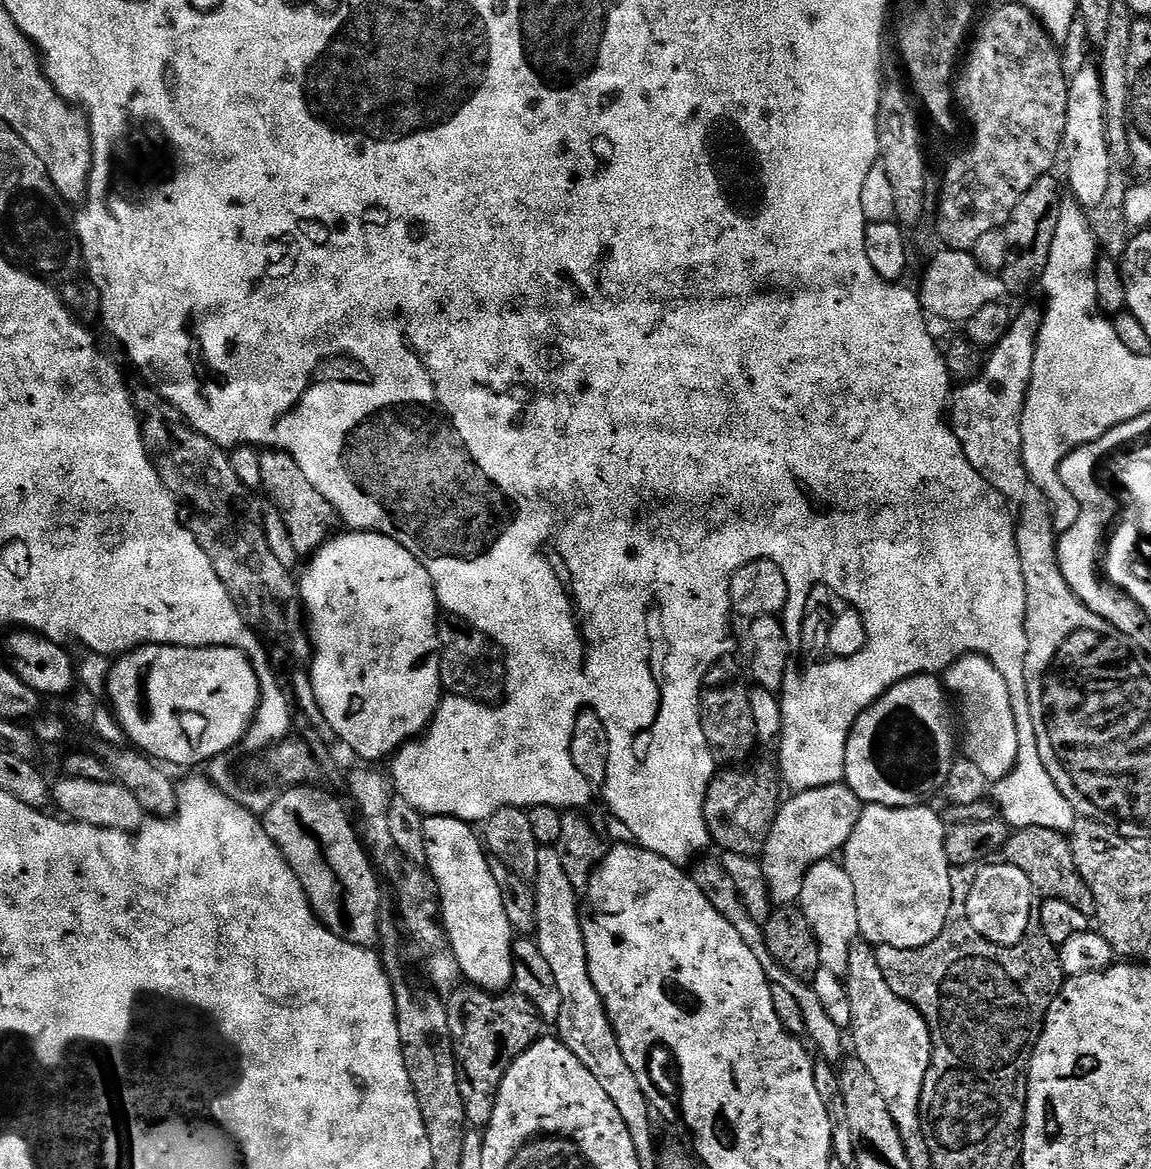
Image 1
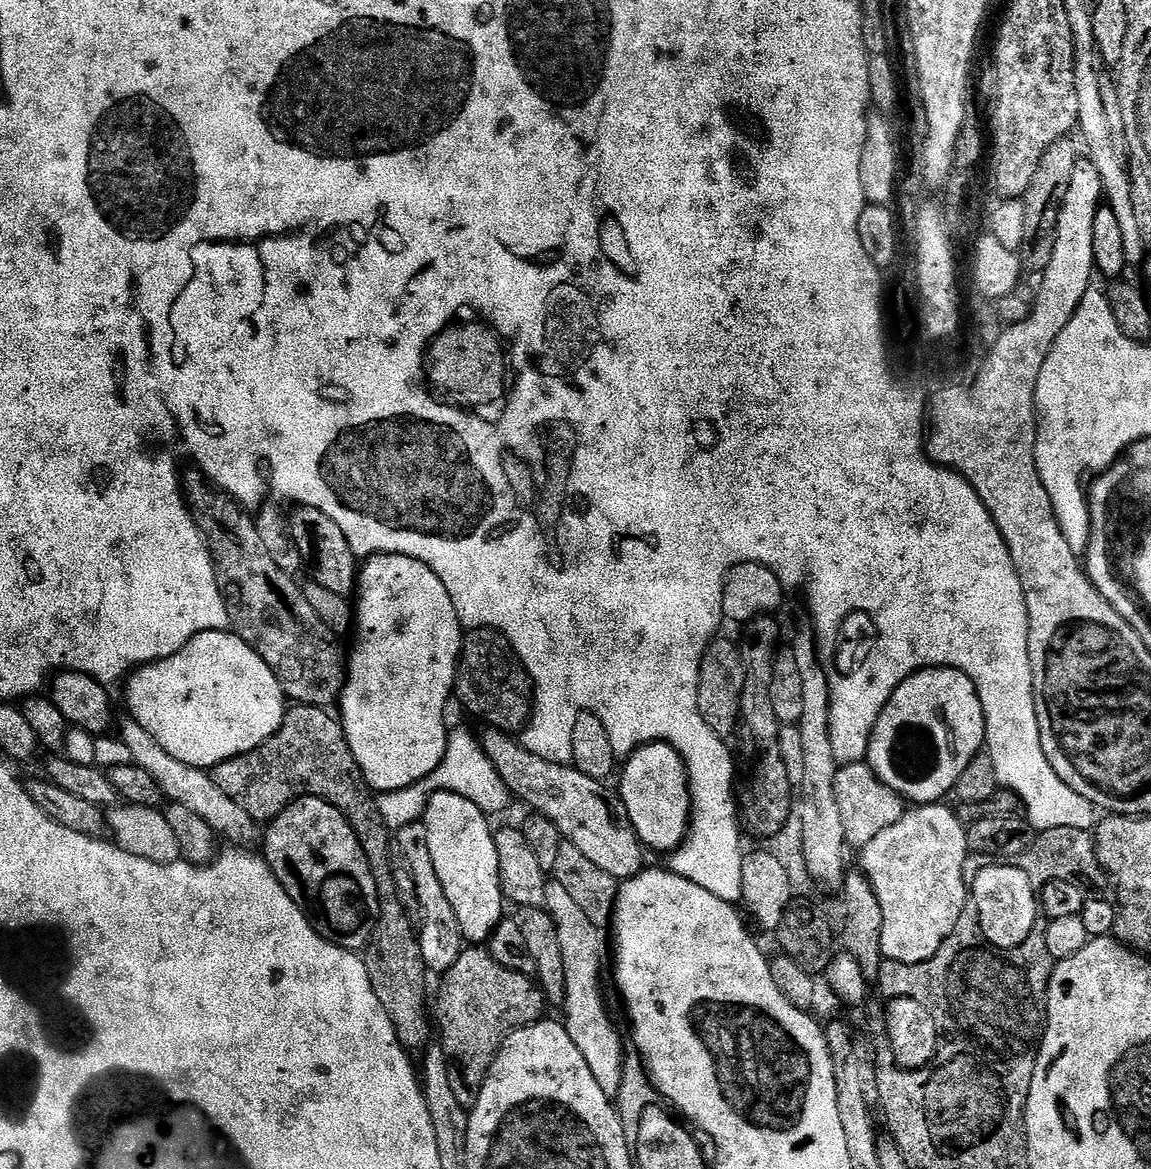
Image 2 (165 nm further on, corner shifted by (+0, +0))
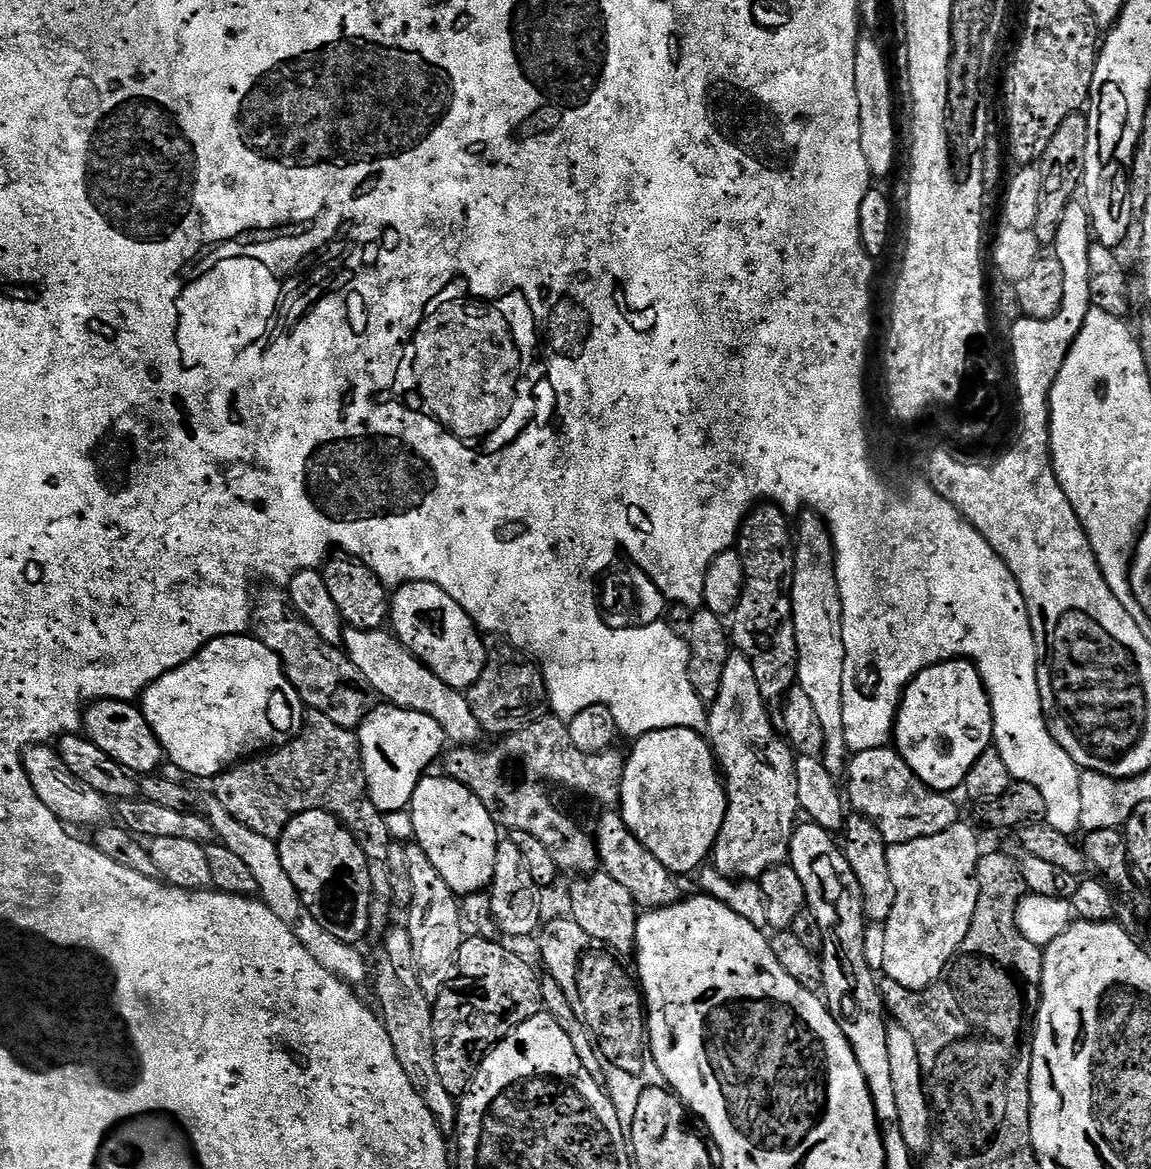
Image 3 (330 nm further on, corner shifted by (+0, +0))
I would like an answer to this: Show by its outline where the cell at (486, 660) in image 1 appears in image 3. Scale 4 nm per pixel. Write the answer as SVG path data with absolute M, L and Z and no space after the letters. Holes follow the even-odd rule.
M485 635L484 649L486 666L482 674L478 674L478 682L466 689L470 708L483 731L488 734L493 732L493 737L499 738L542 719L549 711L549 706L548 691L544 685L544 675L540 673L540 665L502 636Z

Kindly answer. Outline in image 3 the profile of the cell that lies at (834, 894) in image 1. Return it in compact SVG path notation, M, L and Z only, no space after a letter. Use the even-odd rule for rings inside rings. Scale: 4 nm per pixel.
M805 511L800 518L800 529L797 527L794 532L796 553L791 594L794 638L798 642L796 684L810 697L816 723L822 726L824 766L832 777L840 778L845 775L850 753L846 746L846 730L842 726L844 647L842 602L836 581L836 555L832 549L832 535L815 511Z

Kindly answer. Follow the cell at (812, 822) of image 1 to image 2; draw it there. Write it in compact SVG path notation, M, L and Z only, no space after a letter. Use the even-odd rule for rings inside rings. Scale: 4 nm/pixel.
M864 762L837 767L836 777L834 778L834 798L838 802L838 814L842 814L844 839L849 845L863 846L869 844L882 830L886 830L886 826L892 826L894 822L898 822L898 818L902 818L906 811L904 797L899 796L894 790L890 790L890 786L883 784Z

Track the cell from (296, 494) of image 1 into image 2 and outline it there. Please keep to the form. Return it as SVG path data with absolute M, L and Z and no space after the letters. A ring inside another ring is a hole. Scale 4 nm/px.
M296 506L288 516L288 525L294 542L304 559L304 566L310 580L324 586L335 594L351 597L358 583L358 557L350 546L346 534L338 527L334 518L326 518L322 510Z

